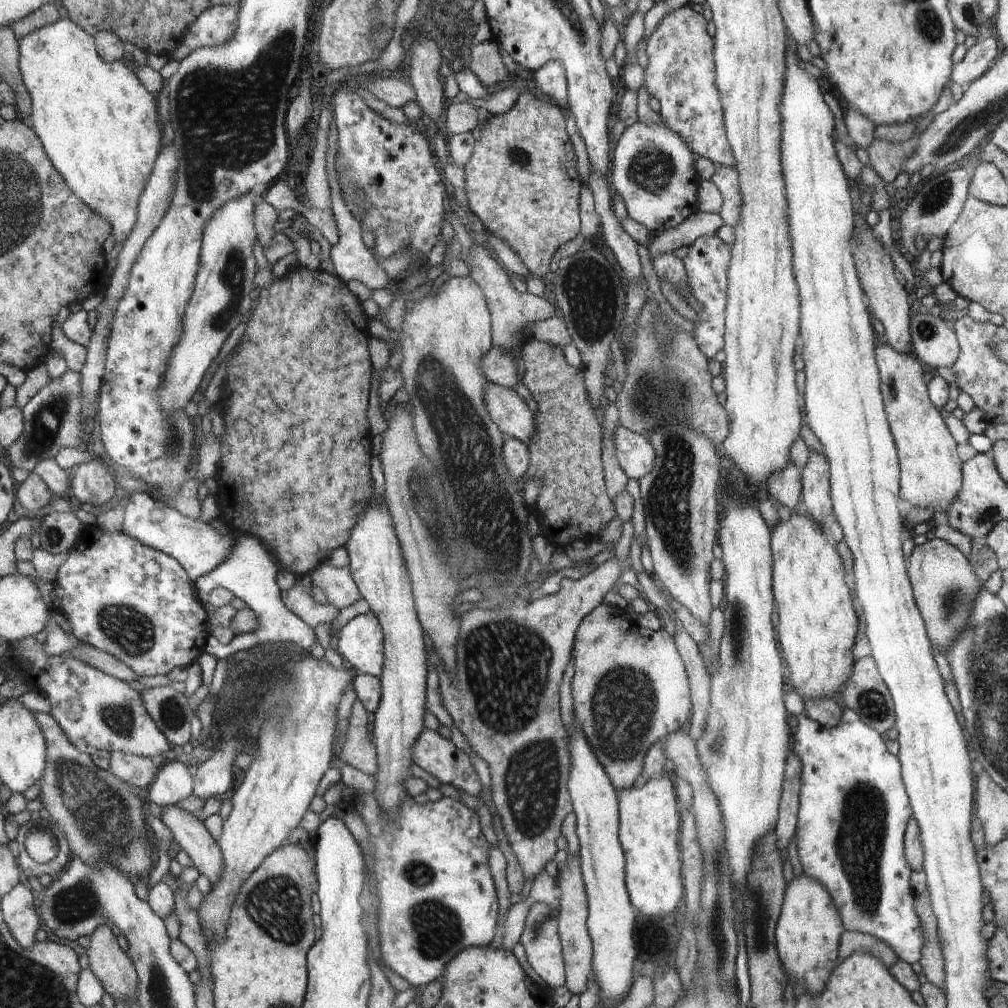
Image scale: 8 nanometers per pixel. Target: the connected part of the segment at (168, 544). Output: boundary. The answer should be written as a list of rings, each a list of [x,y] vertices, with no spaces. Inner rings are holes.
[[[132,493],[126,498],[124,505],[126,509],[122,532],[154,550],[175,558],[193,583],[220,566],[244,536],[236,532],[233,526],[230,526],[231,537],[224,536],[222,532],[212,527],[210,522],[185,517],[175,508],[153,499],[148,493]]]

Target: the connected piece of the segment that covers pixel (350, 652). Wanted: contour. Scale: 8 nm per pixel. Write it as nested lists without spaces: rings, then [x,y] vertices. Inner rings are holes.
[[[369,611],[354,617],[342,627],[340,636],[334,641],[338,648],[338,653],[342,654],[344,662],[350,662],[352,670],[358,670],[360,674],[378,677],[383,671],[383,660],[385,659],[383,650],[384,635],[381,624],[377,616]]]

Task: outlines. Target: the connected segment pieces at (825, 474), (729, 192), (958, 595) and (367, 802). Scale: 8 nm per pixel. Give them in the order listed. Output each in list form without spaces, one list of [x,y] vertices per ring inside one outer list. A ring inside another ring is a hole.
[[[810,449],[808,462],[801,469],[802,502],[806,505],[807,515],[820,525],[820,530],[826,530],[822,522],[833,513],[830,479],[831,472],[827,459]]]
[[[715,165],[715,172],[710,180],[723,196],[723,205],[719,215],[724,221],[724,225],[728,224],[730,228],[735,228],[740,218],[742,206],[738,171],[734,167]]]
[[[931,535],[924,544],[916,545],[908,558],[907,573],[913,595],[925,622],[932,644],[938,644],[945,654],[950,643],[967,628],[967,616],[975,594],[983,584],[972,572],[969,559],[944,539]]]
[[[364,794],[364,804],[356,806],[352,803],[352,808],[359,814],[370,832],[370,845],[374,855],[374,870],[376,873],[377,893],[380,901],[380,910],[378,914],[378,930],[380,932],[380,950],[384,964],[393,970],[404,980],[408,980],[412,987],[426,986],[434,980],[441,980],[445,971],[445,966],[465,948],[468,947],[488,947],[492,946],[495,939],[495,928],[497,925],[497,916],[499,915],[499,904],[497,899],[497,890],[491,875],[489,865],[489,852],[492,846],[482,833],[478,813],[468,807],[462,801],[453,800],[450,797],[442,797],[436,802],[429,801],[427,804],[416,804],[413,797],[407,796],[403,799],[399,815],[393,821],[388,823],[385,817],[381,816],[380,807],[377,805],[375,794]]]

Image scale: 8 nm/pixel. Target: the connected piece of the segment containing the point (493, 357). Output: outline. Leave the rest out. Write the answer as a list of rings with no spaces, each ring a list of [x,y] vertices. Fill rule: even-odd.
[[[492,347],[487,353],[484,353],[481,358],[481,371],[488,381],[500,385],[504,388],[514,389],[517,380],[516,359],[512,357],[512,352],[506,353],[501,348]]]

